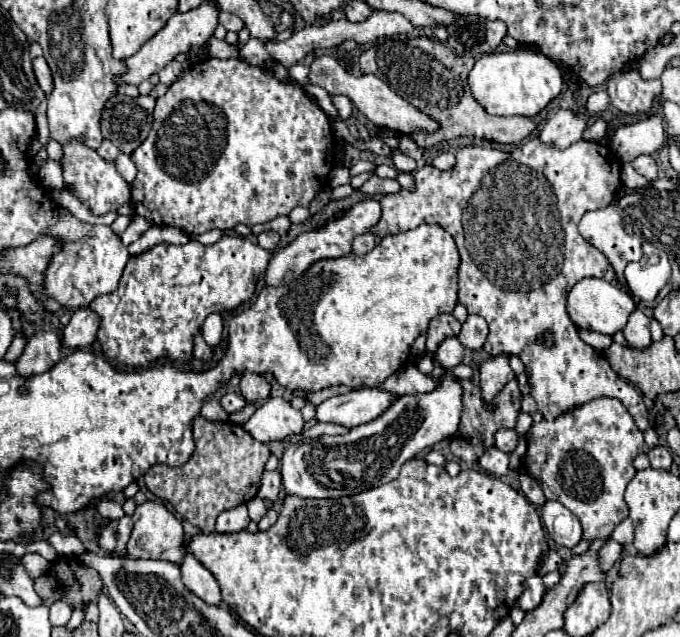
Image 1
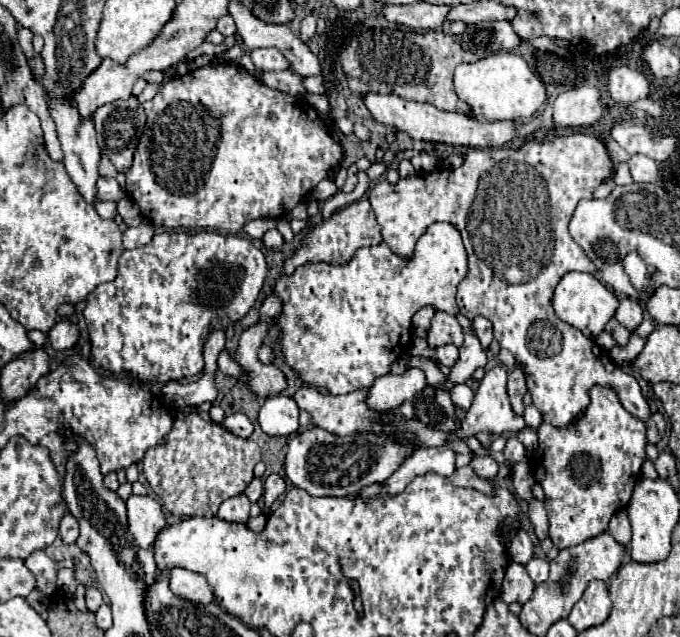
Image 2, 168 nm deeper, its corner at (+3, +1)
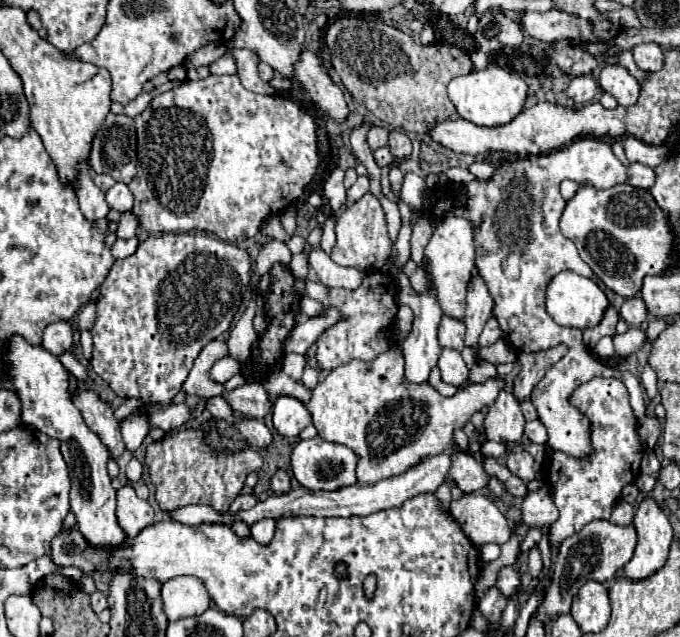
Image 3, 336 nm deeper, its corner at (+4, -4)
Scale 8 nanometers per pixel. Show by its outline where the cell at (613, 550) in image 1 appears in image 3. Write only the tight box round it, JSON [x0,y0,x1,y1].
[611,502,635,526]

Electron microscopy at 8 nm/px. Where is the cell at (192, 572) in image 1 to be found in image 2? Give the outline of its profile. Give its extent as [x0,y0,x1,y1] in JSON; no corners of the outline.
[170,567,214,605]

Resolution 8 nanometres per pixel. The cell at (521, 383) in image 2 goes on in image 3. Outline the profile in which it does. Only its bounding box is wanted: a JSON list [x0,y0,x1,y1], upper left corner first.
[513,344,567,400]

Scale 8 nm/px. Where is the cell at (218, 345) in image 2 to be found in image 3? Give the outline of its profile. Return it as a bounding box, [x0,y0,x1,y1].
[209,356,241,384]

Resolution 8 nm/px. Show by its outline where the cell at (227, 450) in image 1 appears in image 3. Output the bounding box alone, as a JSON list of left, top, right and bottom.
[145,428,261,512]

